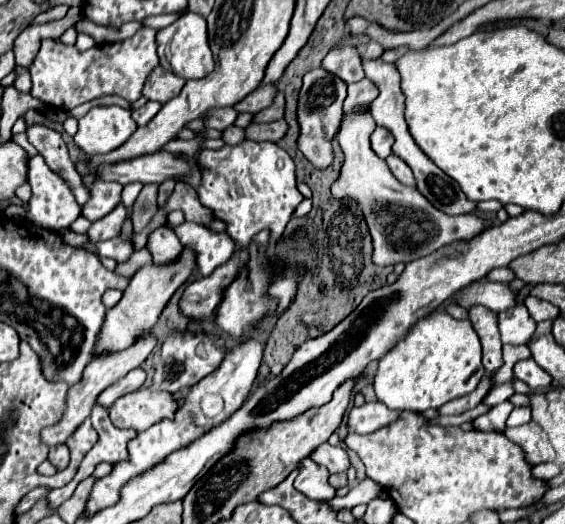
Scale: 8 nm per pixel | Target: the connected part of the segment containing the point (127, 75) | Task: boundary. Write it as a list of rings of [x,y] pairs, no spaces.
[[[144,27],[134,37],[120,43],[102,43],[78,53],[76,47],[66,47],[60,41],[46,39],[30,65],[32,95],[44,103],[70,111],[86,101],[102,95],[118,95],[128,101],[136,101],[142,95],[148,73],[158,65],[156,55],[156,29]]]

